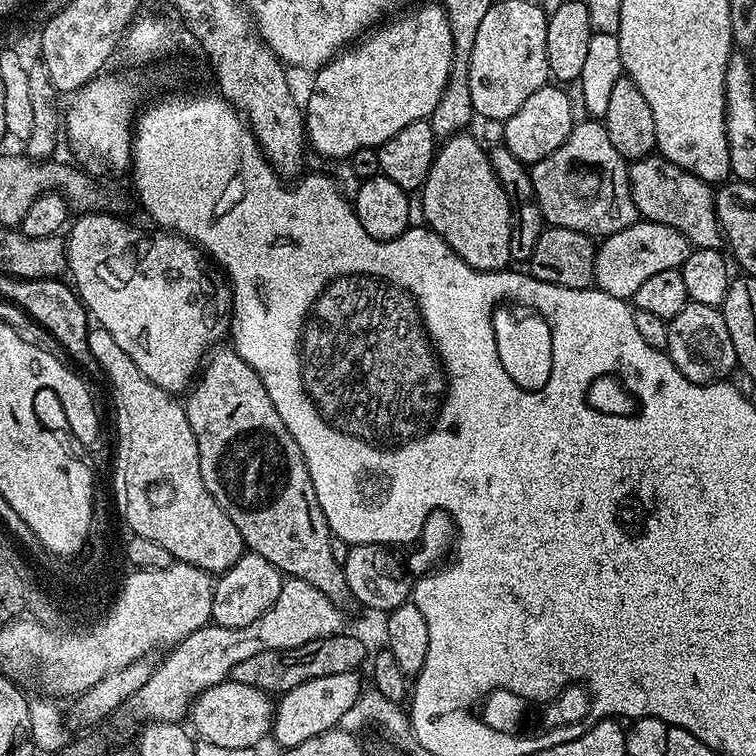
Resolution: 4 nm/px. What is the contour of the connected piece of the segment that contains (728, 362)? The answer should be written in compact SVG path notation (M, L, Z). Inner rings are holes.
M689 304L673 320L668 321L669 358L691 384L715 384L723 381L737 367L734 342L730 342L730 330L726 330L724 313L714 306Z

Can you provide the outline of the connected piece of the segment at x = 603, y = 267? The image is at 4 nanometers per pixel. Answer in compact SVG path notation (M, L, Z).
M637 219L636 223L626 226L618 234L610 234L599 241L594 258L595 287L606 294L614 294L614 298L628 300L654 274L662 270L680 269L686 262L690 251L688 239L678 230L653 220Z

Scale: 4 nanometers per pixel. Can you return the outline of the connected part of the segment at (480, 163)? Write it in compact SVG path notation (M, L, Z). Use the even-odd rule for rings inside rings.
M469 134L449 136L435 149L435 156L429 168L428 176L422 185L424 192L424 216L427 227L437 232L448 245L469 264L480 272L502 272L513 263L510 254L510 226L512 225L512 207L506 190L498 182L492 169L486 148L483 148Z

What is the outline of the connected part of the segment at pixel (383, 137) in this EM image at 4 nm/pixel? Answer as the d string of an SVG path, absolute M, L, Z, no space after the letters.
M440 2L424 4L407 12L393 15L387 22L373 27L367 35L355 41L354 46L345 48L313 75L316 77L312 80L312 93L308 96L308 104L306 100L302 108L304 131L311 151L313 148L320 156L340 160L343 156L344 159L350 158L363 148L378 149L403 127L428 120L438 106L451 74L452 42L447 14Z

